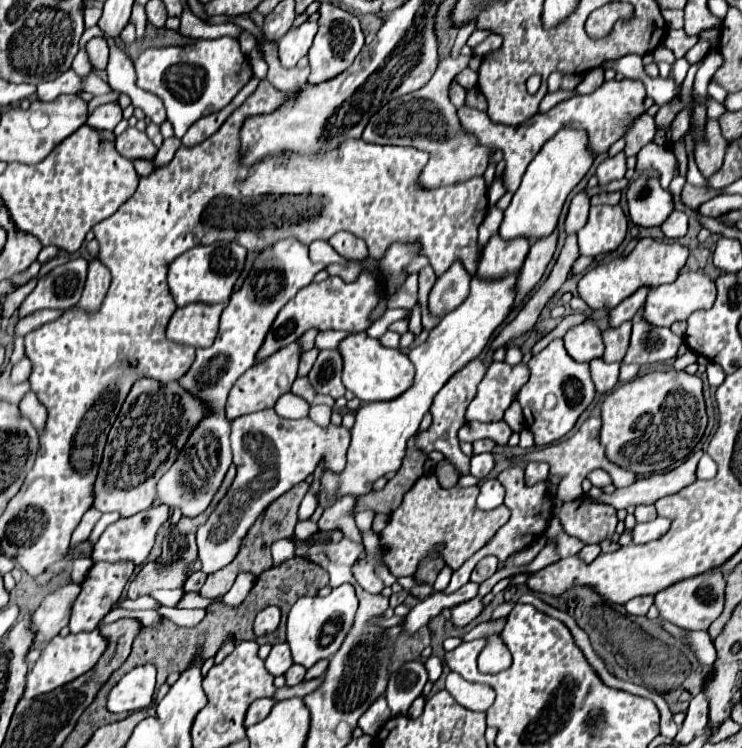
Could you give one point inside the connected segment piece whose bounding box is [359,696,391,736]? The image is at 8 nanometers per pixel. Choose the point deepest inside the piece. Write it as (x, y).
(378, 714)

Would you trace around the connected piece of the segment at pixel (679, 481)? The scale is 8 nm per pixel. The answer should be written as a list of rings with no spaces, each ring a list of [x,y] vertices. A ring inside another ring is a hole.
[[[695,450],[677,468],[673,468],[669,472],[661,472],[661,474],[643,476],[627,488],[615,490],[613,494],[603,494],[601,498],[597,498],[597,502],[607,502],[607,504],[615,506],[617,510],[637,506],[637,504],[653,504],[655,500],[659,500],[667,494],[675,494],[681,488],[689,486],[695,480],[695,468],[697,468],[697,462],[701,456],[703,456],[703,450]]]

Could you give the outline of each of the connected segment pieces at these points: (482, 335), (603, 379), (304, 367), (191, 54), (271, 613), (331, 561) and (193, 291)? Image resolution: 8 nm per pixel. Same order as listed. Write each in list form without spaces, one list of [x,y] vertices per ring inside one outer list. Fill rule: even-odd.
[[[517,274],[505,276],[501,280],[481,280],[481,278],[473,278],[471,282],[471,292],[467,296],[467,300],[457,306],[453,312],[449,312],[447,316],[441,318],[441,322],[429,332],[429,338],[417,346],[411,348],[409,358],[415,366],[415,380],[411,384],[411,388],[407,388],[401,396],[397,396],[395,400],[389,402],[367,402],[357,410],[357,420],[355,426],[351,428],[351,444],[347,450],[347,466],[343,472],[331,472],[325,470],[319,478],[319,506],[325,510],[329,506],[333,506],[337,500],[341,500],[343,496],[361,496],[373,490],[373,482],[389,472],[397,472],[401,466],[401,460],[405,456],[405,448],[407,448],[407,440],[417,432],[421,418],[425,416],[425,412],[431,408],[431,402],[435,398],[435,394],[443,388],[443,384],[457,372],[461,370],[469,360],[477,358],[483,348],[487,346],[491,334],[495,332],[495,328],[505,320],[505,316],[509,314],[509,310],[513,308],[513,300],[515,300],[515,278]]]
[[[595,358],[589,364],[591,364],[591,378],[593,378],[597,392],[605,394],[613,390],[613,386],[617,384],[617,376],[619,376],[619,364],[617,362],[609,364],[603,358]]]
[[[315,348],[303,352],[303,356],[301,356],[301,364],[299,364],[299,376],[307,376],[307,374],[309,374],[309,370],[311,370],[311,366],[313,366],[317,354],[319,354],[319,350],[315,350]]]
[[[231,36],[199,40],[189,46],[149,48],[135,60],[135,72],[137,86],[163,100],[167,120],[171,122],[177,138],[183,138],[195,120],[225,108],[253,76],[249,60],[239,50],[239,40]]]
[[[269,606],[259,612],[255,618],[253,631],[259,636],[268,635],[276,630],[281,620],[281,611],[277,606]]]
[[[343,538],[339,544],[329,542],[329,544],[317,544],[317,546],[305,546],[303,540],[295,540],[297,542],[297,556],[305,556],[311,562],[319,564],[321,568],[325,568],[331,576],[331,586],[339,586],[343,582],[353,584],[355,576],[351,572],[353,564],[357,562],[359,554],[363,552],[361,544],[351,542],[349,538]]]
[[[215,242],[209,246],[195,246],[187,250],[169,266],[167,282],[171,296],[175,298],[175,304],[187,306],[193,302],[203,302],[203,304],[227,302],[233,294],[233,286],[237,278],[241,276],[245,258],[247,258],[247,250],[237,242]]]

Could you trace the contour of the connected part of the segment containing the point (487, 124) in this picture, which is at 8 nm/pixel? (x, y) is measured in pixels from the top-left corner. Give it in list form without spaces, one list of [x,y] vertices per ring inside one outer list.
[[[609,80],[603,82],[593,94],[587,96],[571,96],[559,104],[555,104],[549,112],[545,114],[537,114],[537,120],[531,118],[519,126],[505,126],[505,124],[495,124],[485,112],[479,112],[475,108],[459,108],[459,122],[461,128],[475,136],[477,142],[489,150],[501,150],[503,158],[505,158],[505,172],[503,172],[503,186],[509,192],[515,192],[519,188],[521,176],[525,172],[525,168],[529,166],[529,162],[535,158],[535,154],[541,150],[541,146],[553,138],[559,130],[563,128],[575,128],[575,130],[583,130],[589,136],[589,150],[593,156],[605,154],[609,150],[609,146],[613,142],[617,142],[627,124],[645,112],[643,108],[643,98],[645,98],[645,86],[639,80]]]

